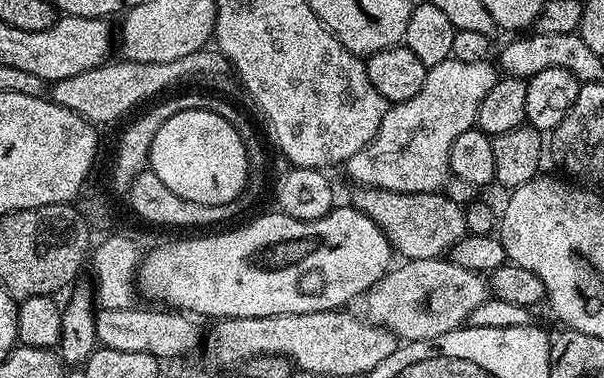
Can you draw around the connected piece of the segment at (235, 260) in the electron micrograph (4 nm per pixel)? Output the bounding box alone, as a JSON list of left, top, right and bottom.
[142,205,393,321]

